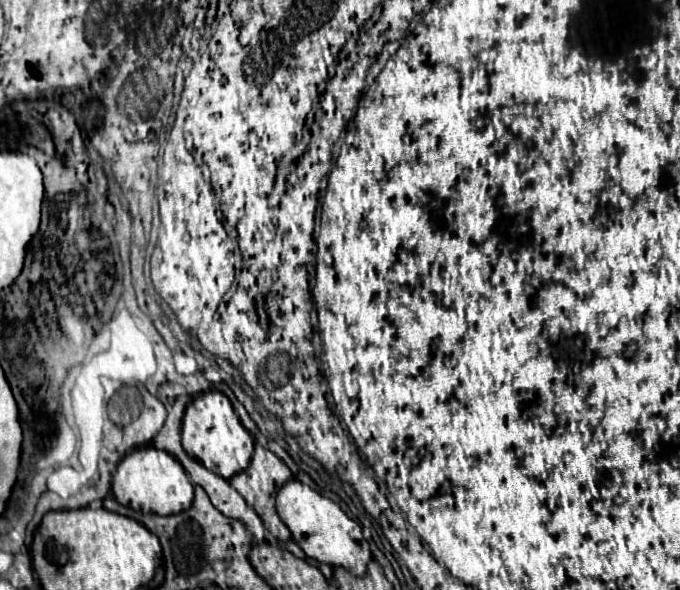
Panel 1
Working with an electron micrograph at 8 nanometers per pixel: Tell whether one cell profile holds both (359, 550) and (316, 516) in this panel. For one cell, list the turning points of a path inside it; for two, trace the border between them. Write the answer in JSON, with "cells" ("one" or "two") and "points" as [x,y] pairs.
{"cells":"one","points":[[335,532]]}

